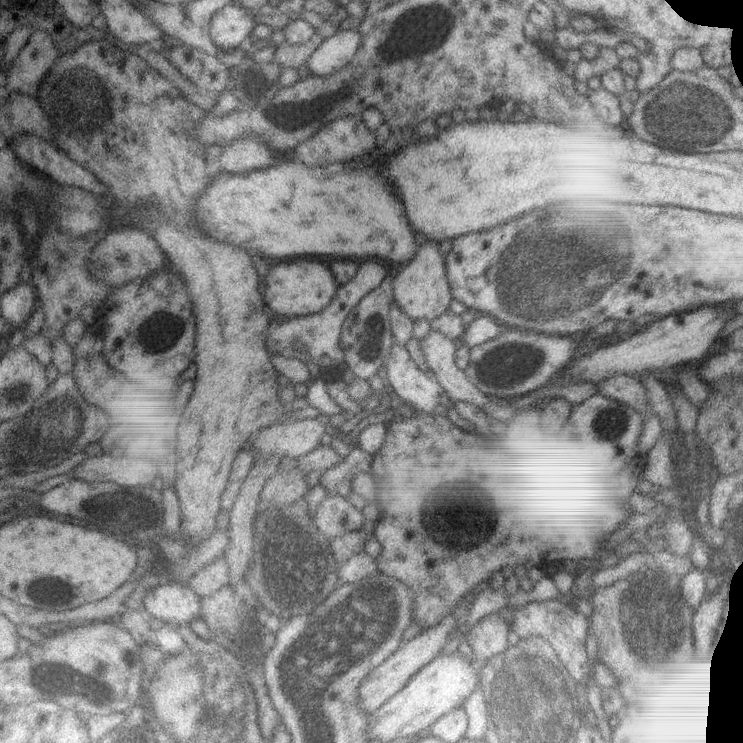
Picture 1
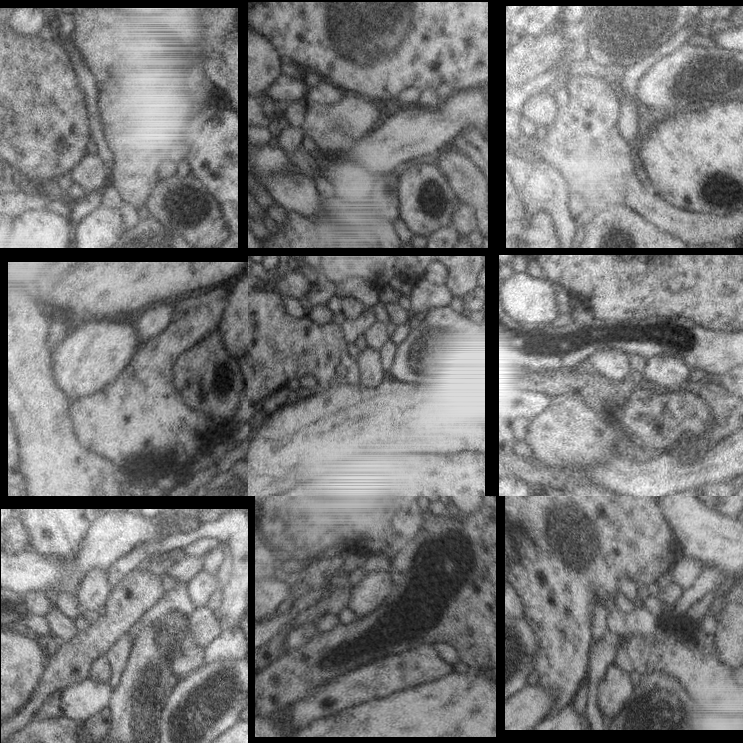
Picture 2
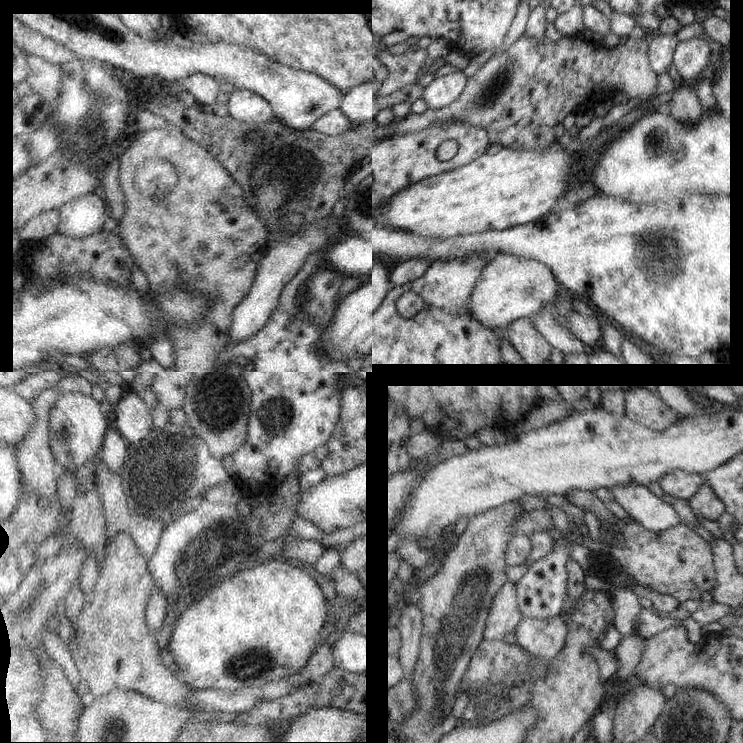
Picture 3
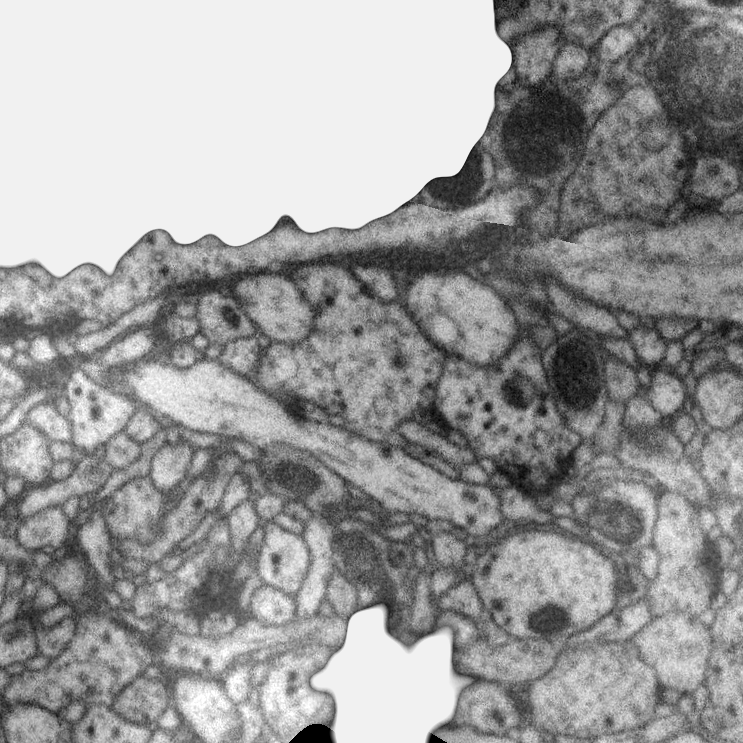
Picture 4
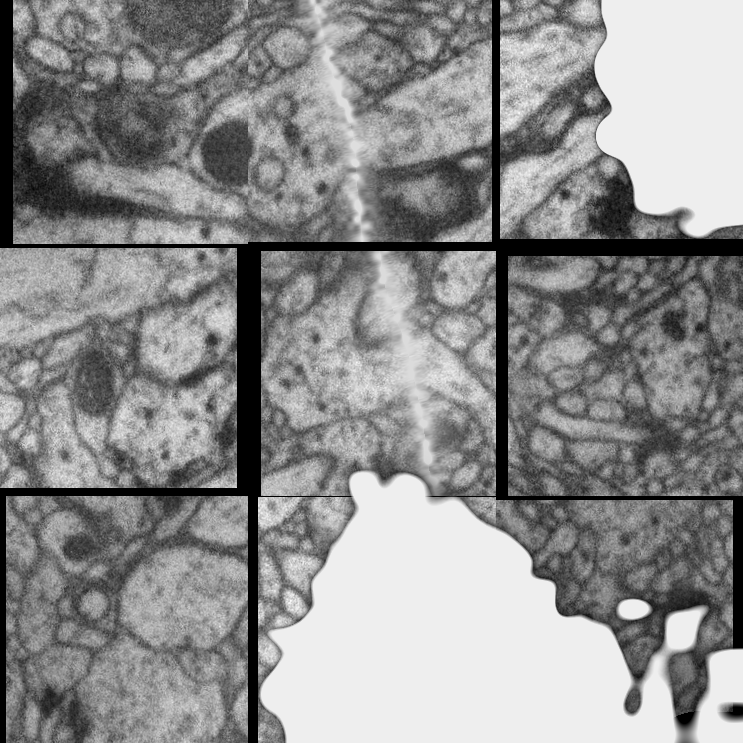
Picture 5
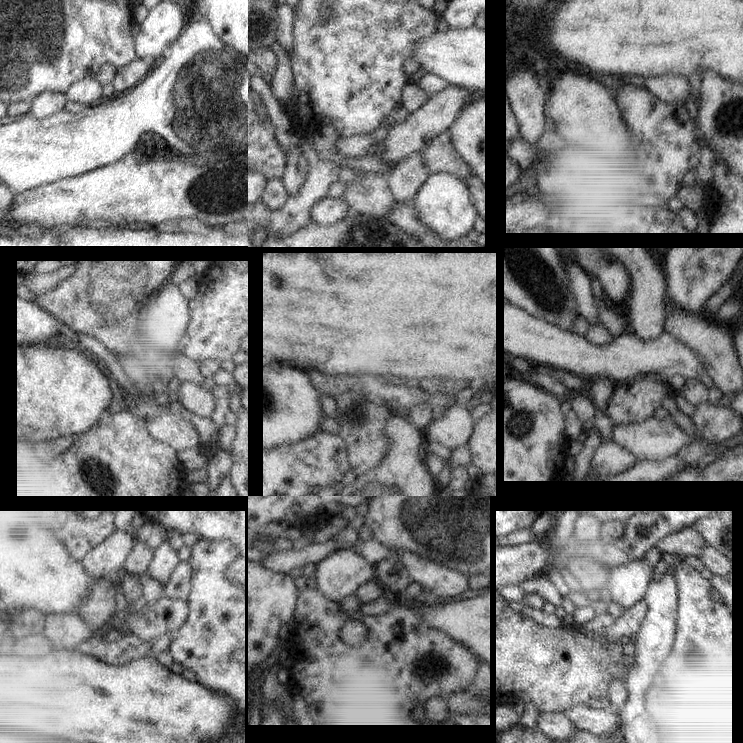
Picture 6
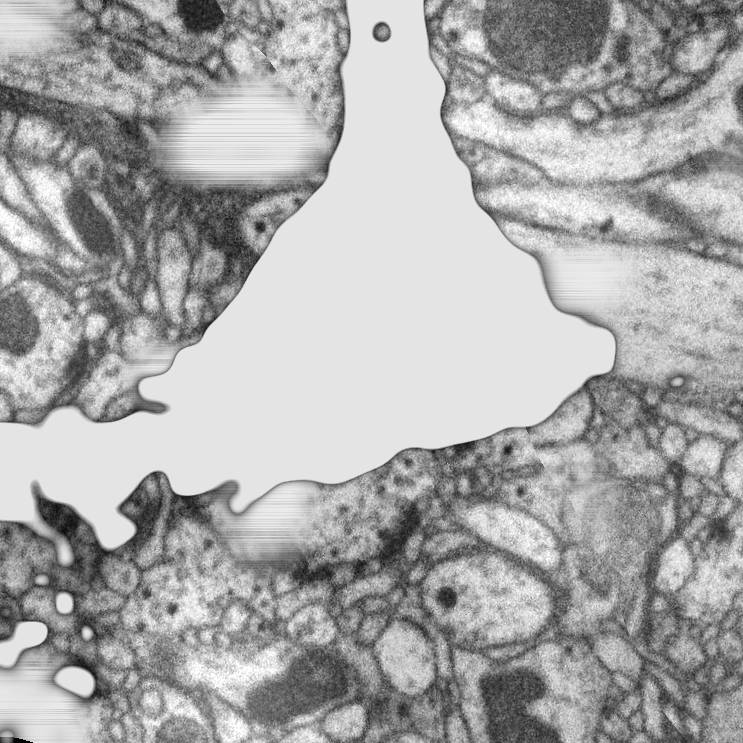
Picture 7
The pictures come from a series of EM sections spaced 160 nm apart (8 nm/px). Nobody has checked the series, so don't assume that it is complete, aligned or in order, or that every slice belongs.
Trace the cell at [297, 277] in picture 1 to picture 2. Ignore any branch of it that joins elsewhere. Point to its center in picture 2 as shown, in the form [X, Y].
[92, 357]

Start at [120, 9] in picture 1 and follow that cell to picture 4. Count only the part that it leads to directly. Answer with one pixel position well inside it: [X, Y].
[570, 61]

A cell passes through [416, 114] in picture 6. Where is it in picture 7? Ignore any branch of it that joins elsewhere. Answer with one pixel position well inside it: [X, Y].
[436, 547]

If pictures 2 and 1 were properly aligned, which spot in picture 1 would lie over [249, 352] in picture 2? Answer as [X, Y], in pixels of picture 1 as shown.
[471, 59]

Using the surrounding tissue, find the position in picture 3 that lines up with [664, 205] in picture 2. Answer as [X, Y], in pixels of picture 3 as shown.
[170, 685]

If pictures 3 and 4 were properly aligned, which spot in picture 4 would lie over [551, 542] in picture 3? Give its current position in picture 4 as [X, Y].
[278, 502]

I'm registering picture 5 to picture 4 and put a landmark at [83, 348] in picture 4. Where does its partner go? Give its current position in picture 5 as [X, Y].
[602, 290]

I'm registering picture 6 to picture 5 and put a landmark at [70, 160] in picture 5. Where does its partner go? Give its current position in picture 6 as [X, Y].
[104, 179]

